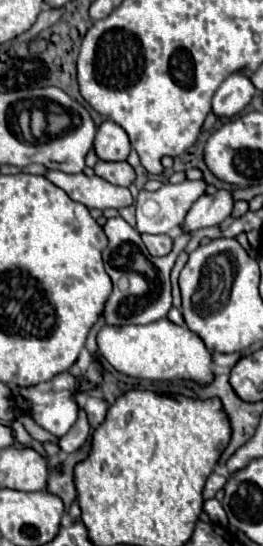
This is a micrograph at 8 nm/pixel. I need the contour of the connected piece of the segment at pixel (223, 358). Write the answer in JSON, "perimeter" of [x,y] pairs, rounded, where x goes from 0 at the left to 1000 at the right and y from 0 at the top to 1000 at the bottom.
{"perimeter":[[[814,645],[814,648],[806,648],[806,659],[814,659],[814,667],[829,667],[829,670],[875,670],[875,674],[882,674],[920,652],[928,652],[928,648],[913,648],[913,645],[890,645],[890,648]]]}

